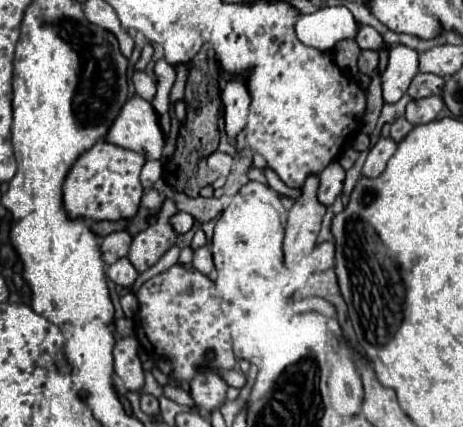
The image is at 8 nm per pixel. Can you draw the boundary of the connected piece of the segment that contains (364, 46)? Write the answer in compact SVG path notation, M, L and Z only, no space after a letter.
M361 26L359 28L359 34L357 34L357 44L361 46L361 50L377 50L379 48L383 48L383 46L387 46L385 42L383 42L383 38L379 36L379 32L375 30L375 28L371 28L371 26Z

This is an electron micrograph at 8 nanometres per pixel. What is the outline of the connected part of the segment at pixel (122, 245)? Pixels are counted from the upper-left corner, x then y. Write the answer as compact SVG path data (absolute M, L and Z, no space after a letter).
M121 230L121 232L113 232L109 236L105 236L101 240L101 256L103 256L103 262L105 266L111 266L113 262L117 262L119 258L127 256L129 252L129 246L131 246L131 236Z

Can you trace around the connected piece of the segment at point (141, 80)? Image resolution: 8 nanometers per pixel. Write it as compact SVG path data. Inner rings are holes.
M135 72L133 74L133 84L135 84L135 92L141 98L151 100L155 96L155 80L151 76L147 76L145 72Z

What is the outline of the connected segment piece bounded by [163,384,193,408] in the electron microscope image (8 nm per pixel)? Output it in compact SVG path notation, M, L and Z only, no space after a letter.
M165 384L163 386L163 396L167 396L169 400L173 400L177 404L183 404L183 406L189 406L189 408L193 406L193 400L189 398L189 394L183 388L175 386L175 384Z

